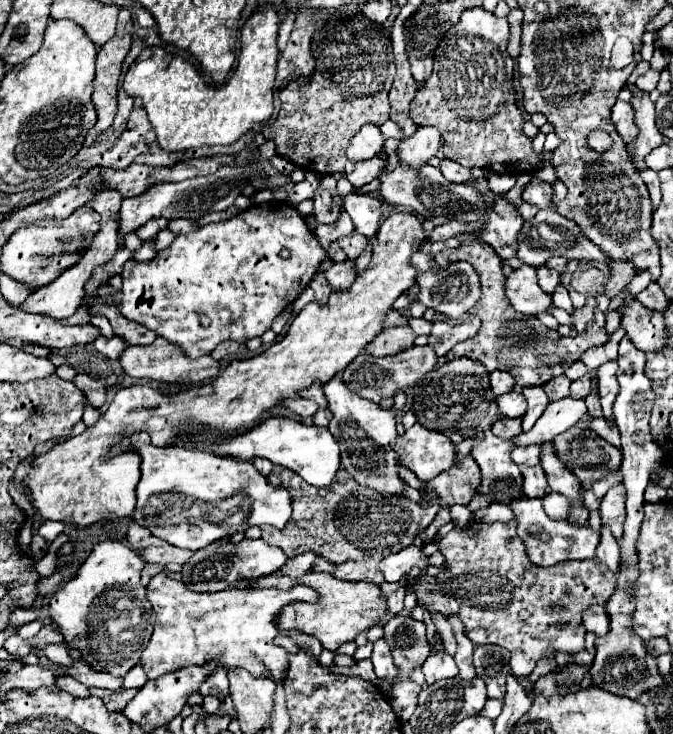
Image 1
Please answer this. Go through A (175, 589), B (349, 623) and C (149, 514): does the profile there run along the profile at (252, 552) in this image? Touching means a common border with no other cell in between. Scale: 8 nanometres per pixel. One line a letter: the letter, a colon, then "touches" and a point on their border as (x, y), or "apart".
A: touches (219, 589)
B: touches (267, 575)
C: touches (204, 546)

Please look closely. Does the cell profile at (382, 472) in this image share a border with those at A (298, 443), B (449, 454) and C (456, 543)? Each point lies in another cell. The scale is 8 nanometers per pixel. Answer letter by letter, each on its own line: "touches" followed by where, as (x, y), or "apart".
A: touches (337, 442)
B: touches (395, 452)
C: apart

